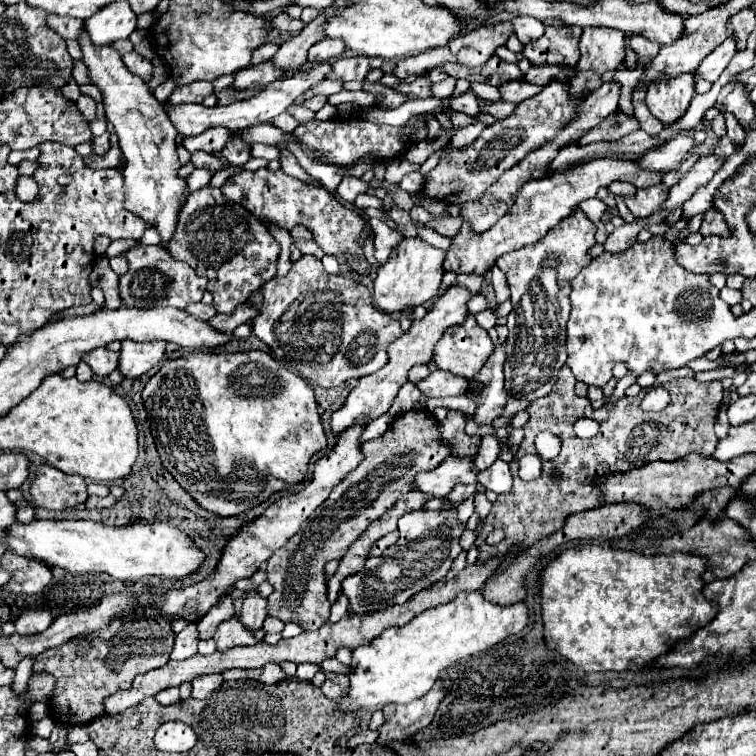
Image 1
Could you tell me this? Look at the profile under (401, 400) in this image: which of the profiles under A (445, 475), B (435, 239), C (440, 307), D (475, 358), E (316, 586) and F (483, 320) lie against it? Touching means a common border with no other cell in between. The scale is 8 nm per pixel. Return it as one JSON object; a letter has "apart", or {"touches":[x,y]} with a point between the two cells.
{"A":"apart","B":"apart","C":{"touches":[396,395]},"D":"apart","E":{"touches":[405,412]},"F":"apart"}

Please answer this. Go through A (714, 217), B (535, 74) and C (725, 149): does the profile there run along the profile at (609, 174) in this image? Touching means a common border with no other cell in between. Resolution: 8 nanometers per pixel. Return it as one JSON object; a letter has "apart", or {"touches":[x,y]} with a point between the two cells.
{"A":"apart","B":"apart","C":"apart"}

